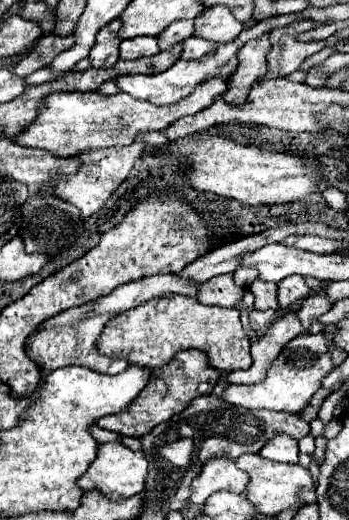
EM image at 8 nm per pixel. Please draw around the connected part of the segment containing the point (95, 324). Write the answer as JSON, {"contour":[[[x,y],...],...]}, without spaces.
{"contour":[[[93,299],[85,305],[79,305],[79,307],[71,307],[67,311],[61,311],[59,315],[43,321],[35,333],[27,339],[27,345],[25,345],[25,351],[27,355],[41,367],[43,373],[51,373],[59,367],[67,367],[67,365],[83,365],[83,367],[89,367],[93,371],[101,371],[101,373],[109,373],[109,375],[117,375],[121,371],[125,371],[131,363],[129,359],[123,359],[123,357],[109,357],[109,355],[103,355],[99,353],[99,337],[105,329],[105,325],[109,323],[109,319],[113,315],[109,313],[95,313],[95,305],[99,303],[101,299]]]}

